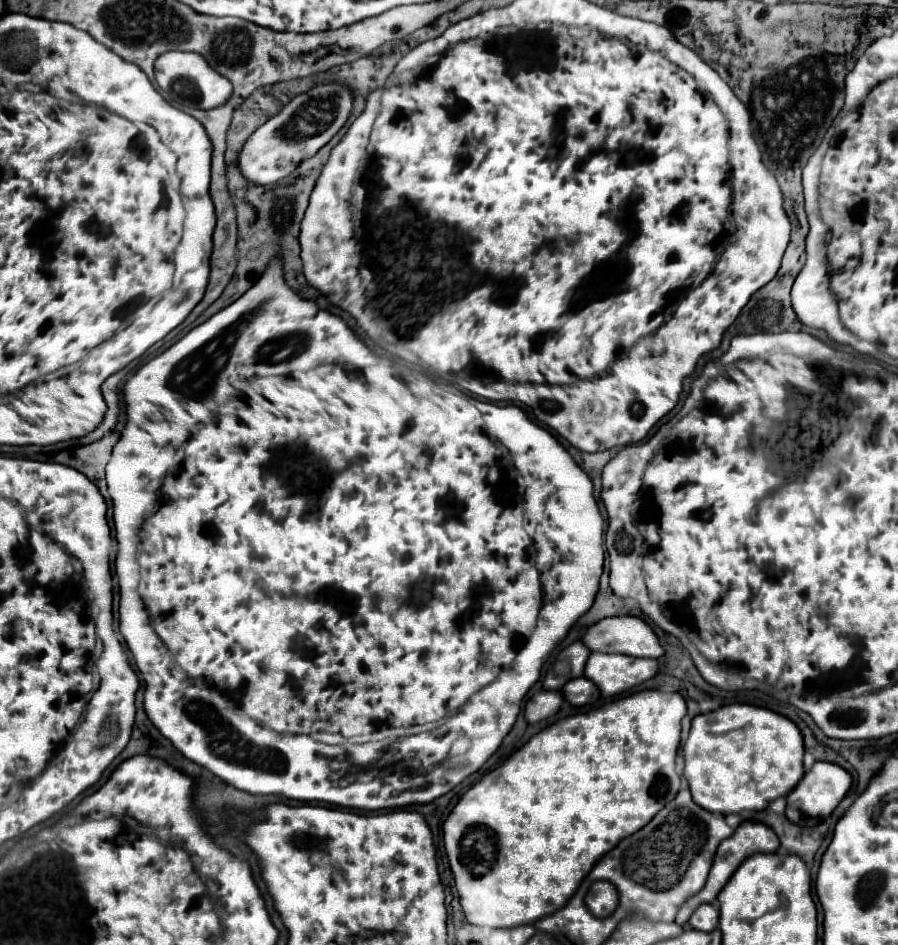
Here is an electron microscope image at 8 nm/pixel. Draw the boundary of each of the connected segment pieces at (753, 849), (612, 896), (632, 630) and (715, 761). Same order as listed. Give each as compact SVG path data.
M744 822L744 824L740 824L738 830L736 830L730 838L726 838L726 840L720 842L718 852L716 852L716 858L714 858L714 866L712 866L712 870L710 870L710 876L708 876L706 886L704 886L698 894L690 896L690 898L680 906L680 912L678 912L678 916L676 916L676 924L684 926L684 924L688 922L688 918L692 916L692 912L694 912L700 904L704 904L704 902L716 904L716 896L718 896L718 892L722 890L722 886L728 882L728 878L734 874L734 870L736 870L750 854L756 854L756 852L776 852L778 846L780 846L778 836L774 834L772 828L768 830L766 824L760 824L760 822Z
M594 882L586 896L586 906L594 916L602 918L602 914L616 908L616 888L610 882Z
M614 616L614 618L604 618L596 624L592 624L584 638L586 646L592 650L592 652L618 652L618 654L628 654L628 656L634 656L634 658L660 658L664 656L664 648L660 646L654 630L638 616Z
M728 704L696 716L682 752L692 798L704 810L718 814L764 810L772 800L786 796L804 776L804 742L796 724L786 716L750 704Z

